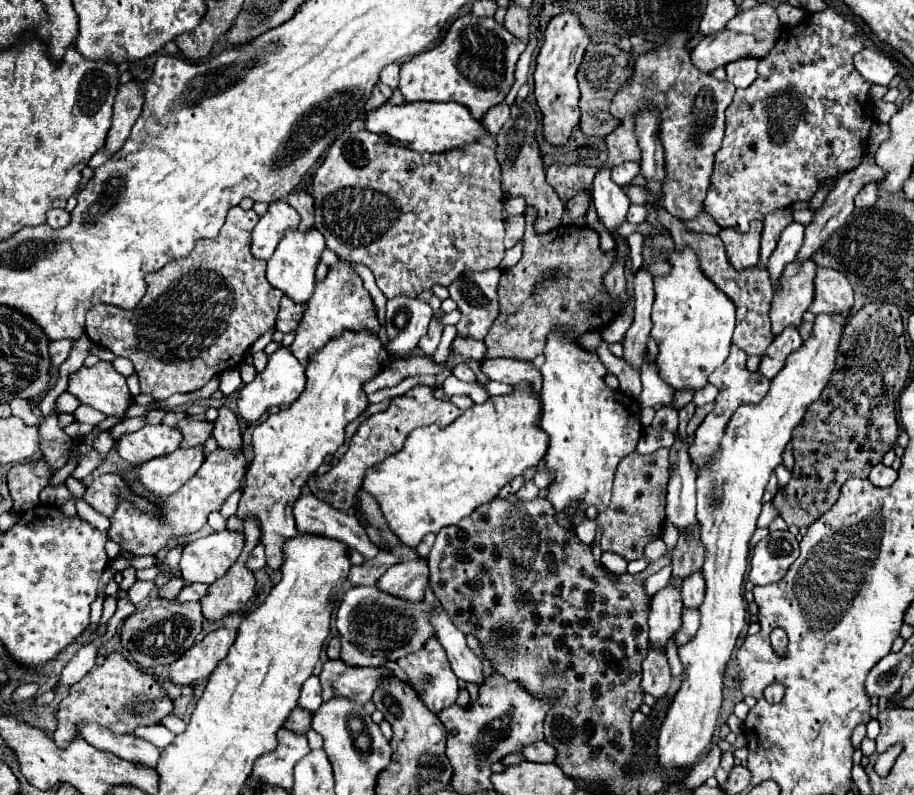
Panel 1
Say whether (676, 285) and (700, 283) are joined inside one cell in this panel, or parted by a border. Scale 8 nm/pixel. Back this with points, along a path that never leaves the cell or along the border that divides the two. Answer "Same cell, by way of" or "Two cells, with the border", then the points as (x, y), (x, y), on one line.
Same cell, by way of (688, 282)

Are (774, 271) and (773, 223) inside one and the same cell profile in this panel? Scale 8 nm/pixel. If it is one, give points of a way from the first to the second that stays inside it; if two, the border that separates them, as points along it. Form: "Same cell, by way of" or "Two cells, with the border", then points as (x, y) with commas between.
Two cells, with the border (767, 269), (770, 256), (776, 249), (781, 233), (785, 230), (785, 227), (788, 227), (792, 222), (794, 222)

